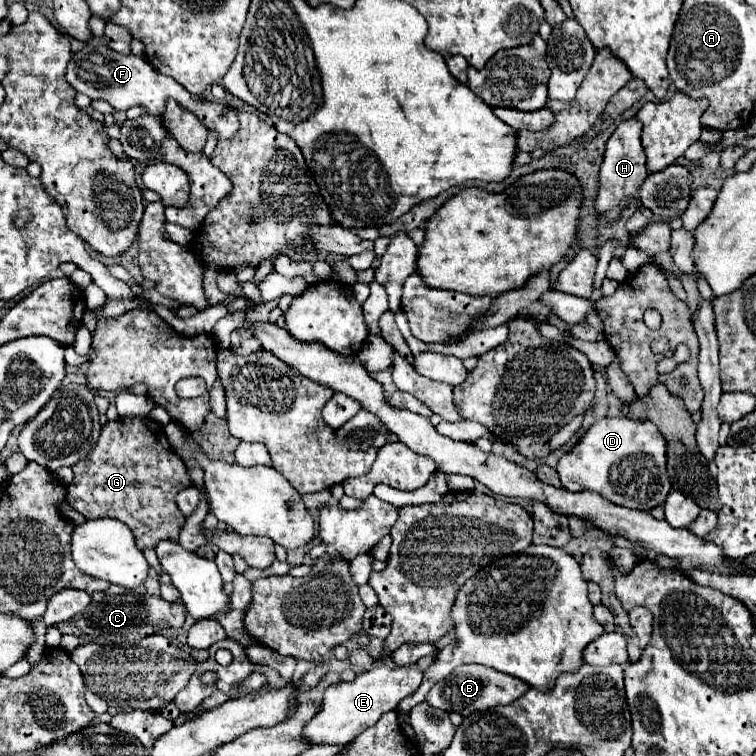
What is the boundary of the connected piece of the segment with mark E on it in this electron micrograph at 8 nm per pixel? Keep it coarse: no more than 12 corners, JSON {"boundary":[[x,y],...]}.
{"boundary":[[412,664],[330,684],[302,734],[346,746],[418,690]]}

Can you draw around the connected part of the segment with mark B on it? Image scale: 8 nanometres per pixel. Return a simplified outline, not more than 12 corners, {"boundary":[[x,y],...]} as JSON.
{"boundary":[[480,664],[456,666],[426,696],[470,716],[520,698],[528,684]]}

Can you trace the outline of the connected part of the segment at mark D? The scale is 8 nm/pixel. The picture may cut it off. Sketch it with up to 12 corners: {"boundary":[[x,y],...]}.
{"boundary":[[596,420],[558,460],[566,490],[644,512],[670,492],[654,422]]}

